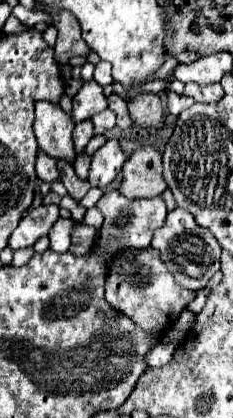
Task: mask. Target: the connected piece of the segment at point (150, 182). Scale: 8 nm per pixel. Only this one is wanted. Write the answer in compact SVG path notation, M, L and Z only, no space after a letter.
M153 147L137 149L123 165L123 181L119 185L121 193L129 199L155 197L165 189L165 179L161 175L161 153Z

